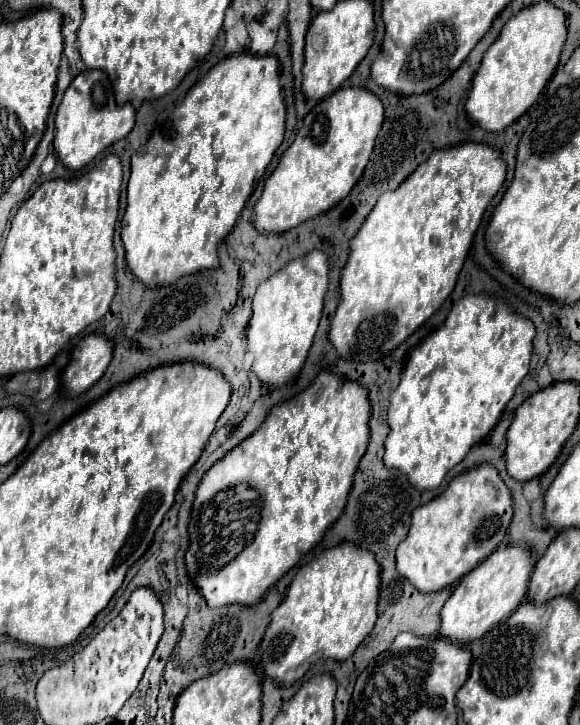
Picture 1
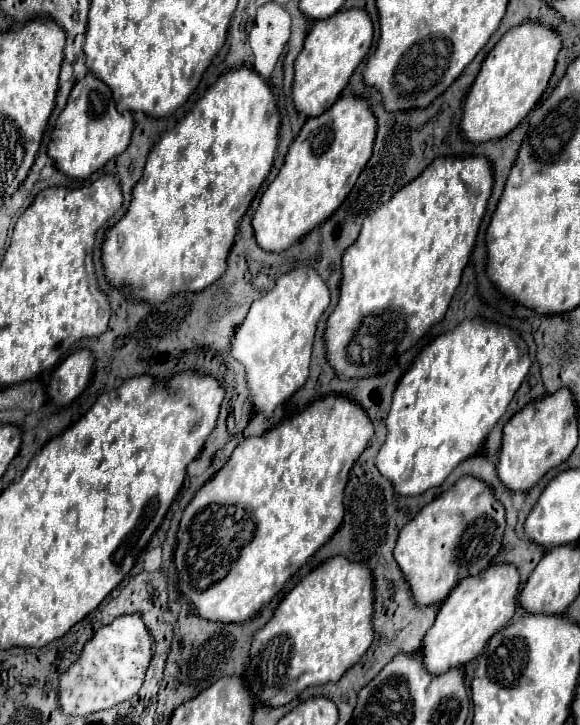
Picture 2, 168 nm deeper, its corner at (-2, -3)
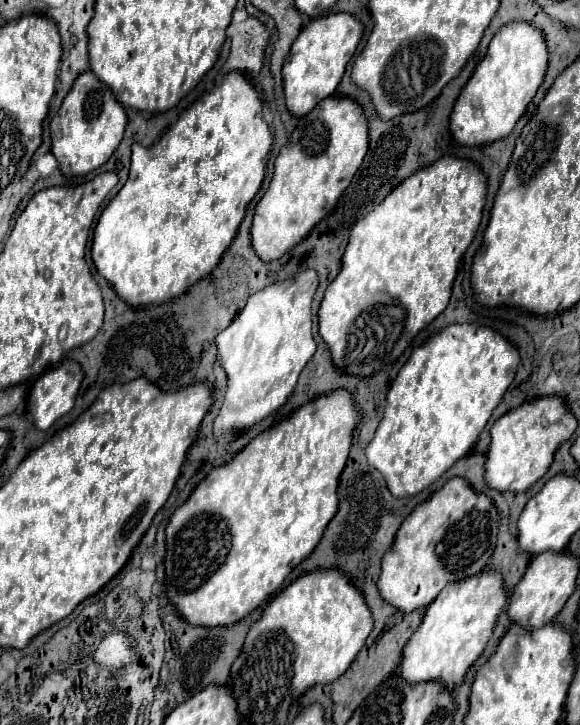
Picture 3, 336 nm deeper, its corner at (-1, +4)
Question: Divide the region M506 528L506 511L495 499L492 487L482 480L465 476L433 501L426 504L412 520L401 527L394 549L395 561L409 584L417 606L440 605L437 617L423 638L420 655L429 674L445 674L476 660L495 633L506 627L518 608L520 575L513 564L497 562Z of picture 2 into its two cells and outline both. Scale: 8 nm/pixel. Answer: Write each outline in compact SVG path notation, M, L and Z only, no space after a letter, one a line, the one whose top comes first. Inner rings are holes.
M469 475L456 481L452 488L443 491L426 504L412 520L401 527L394 549L395 561L407 579L415 604L440 605L462 578L476 576L492 565L497 560L497 553L502 549L505 528L506 511L495 499L492 487Z
M495 561L476 576L462 578L440 603L437 617L423 638L420 655L429 674L445 674L476 660L495 633L506 627L518 608L520 575L513 564Z

